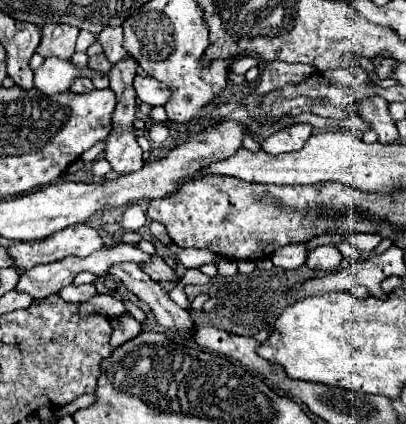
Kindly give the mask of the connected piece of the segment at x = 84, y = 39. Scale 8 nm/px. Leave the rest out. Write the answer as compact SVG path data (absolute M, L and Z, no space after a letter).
M81 30L79 36L77 36L77 52L85 52L95 42L97 42L97 36L93 32L83 32Z

